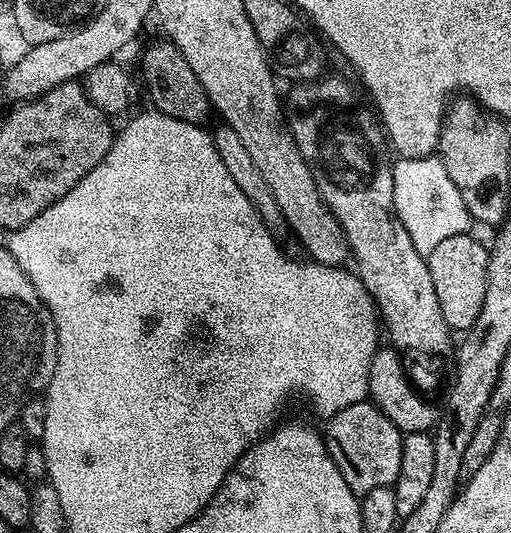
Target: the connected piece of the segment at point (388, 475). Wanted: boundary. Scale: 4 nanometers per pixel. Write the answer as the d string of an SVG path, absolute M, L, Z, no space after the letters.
M371 400L350 404L342 408L327 419L328 427L323 427L322 437L334 464L338 464L338 472L342 472L342 480L350 484L350 488L357 496L366 492L374 492L374 488L392 486L398 476L398 468L402 464L402 444L404 439L399 428L391 423L390 419Z

